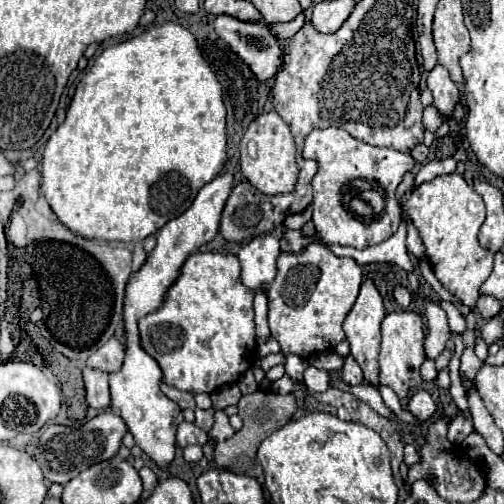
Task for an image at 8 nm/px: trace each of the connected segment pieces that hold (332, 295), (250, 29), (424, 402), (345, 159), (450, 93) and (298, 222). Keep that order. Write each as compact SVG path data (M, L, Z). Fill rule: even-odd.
M311 243L303 253L281 253L277 259L277 275L269 285L269 327L271 337L279 341L283 355L299 355L309 357L315 351L325 351L329 347L337 347L345 333L341 329L347 313L351 311L359 287L363 283L363 269L347 257L335 257L327 247Z
M217 15L215 33L231 47L233 53L237 53L243 59L243 63L251 69L251 73L255 75L259 83L267 83L281 71L285 47L279 43L279 37L271 29L271 25L265 23L263 19L261 21L241 21L229 15Z
M415 391L413 397L409 399L409 411L419 417L421 421L427 421L429 417L435 415L437 411L437 403L431 399L431 395L427 391Z
M341 127L313 129L303 147L303 157L313 159L319 165L317 175L313 177L313 225L317 235L325 243L347 245L355 249L365 249L389 239L401 221L399 203L395 197L397 185L403 181L407 171L413 171L415 161L407 153L399 153L385 147L371 147L357 141ZM369 189L381 189L385 195L385 207L381 213L375 213L367 203L357 197L357 193Z
M435 65L427 73L427 87L433 93L433 105L439 109L441 115L449 117L459 101L459 89L451 81L449 71L443 65Z
M311 207L307 209L307 213L299 213L299 215L291 215L291 217L287 217L285 227L293 230L301 229L309 219L311 219Z

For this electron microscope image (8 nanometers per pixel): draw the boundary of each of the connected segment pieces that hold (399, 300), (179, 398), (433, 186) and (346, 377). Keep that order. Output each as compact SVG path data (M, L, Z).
M395 287L393 299L395 299L395 303L397 303L401 309L407 309L409 303L411 303L411 293L409 293L407 287Z
M161 383L161 391L171 399L175 401L181 409L195 409L195 401L193 401L193 395L187 393L187 391L179 391L175 387L169 387L167 383Z
M451 173L419 185L407 201L407 207L409 217L425 245L425 253L429 263L433 265L435 277L445 289L449 289L473 309L479 297L479 287L493 269L493 253L483 249L477 241L479 227L485 221L483 199L465 183L461 175Z
M351 355L345 357L345 365L343 365L343 369L341 369L341 377L343 377L343 381L347 381L349 385L359 385L359 383L363 383L363 371L361 371L361 367L357 365L357 361L355 361Z

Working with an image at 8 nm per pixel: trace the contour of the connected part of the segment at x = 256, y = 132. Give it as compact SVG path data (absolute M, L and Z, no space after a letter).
M263 113L254 119L240 142L240 168L245 179L263 195L293 193L299 177L299 165L295 161L295 141L289 125L275 113Z

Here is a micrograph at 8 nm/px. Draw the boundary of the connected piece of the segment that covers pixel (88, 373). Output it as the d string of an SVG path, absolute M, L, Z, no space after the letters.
M83 369L83 381L87 389L87 403L93 409L109 409L111 407L111 395L109 395L109 379L105 373L99 373L95 369Z

